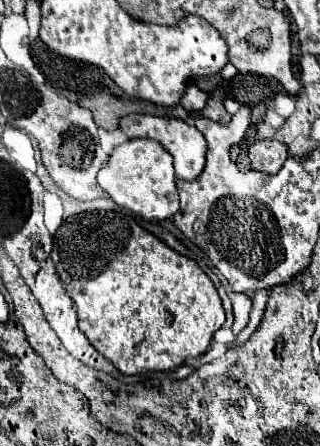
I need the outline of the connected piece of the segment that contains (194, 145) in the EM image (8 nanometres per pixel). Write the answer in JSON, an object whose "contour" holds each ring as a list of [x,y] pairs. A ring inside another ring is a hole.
{"contour":[[[130,114],[122,119],[119,127],[130,139],[134,137],[146,137],[158,141],[172,157],[174,157],[174,169],[176,177],[182,181],[194,181],[202,171],[204,171],[204,157],[208,151],[208,145],[204,141],[204,135],[190,123],[184,123],[180,119],[162,119],[162,117],[152,117],[152,115]]]}

